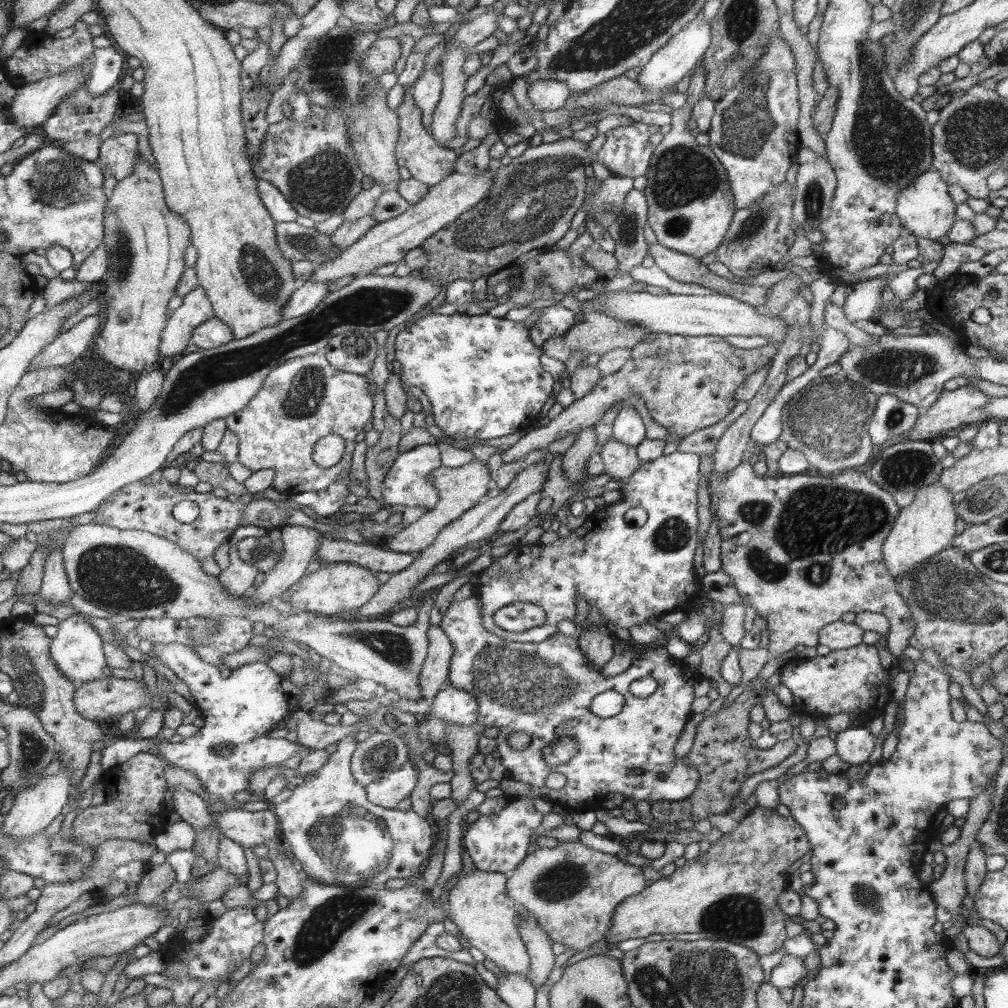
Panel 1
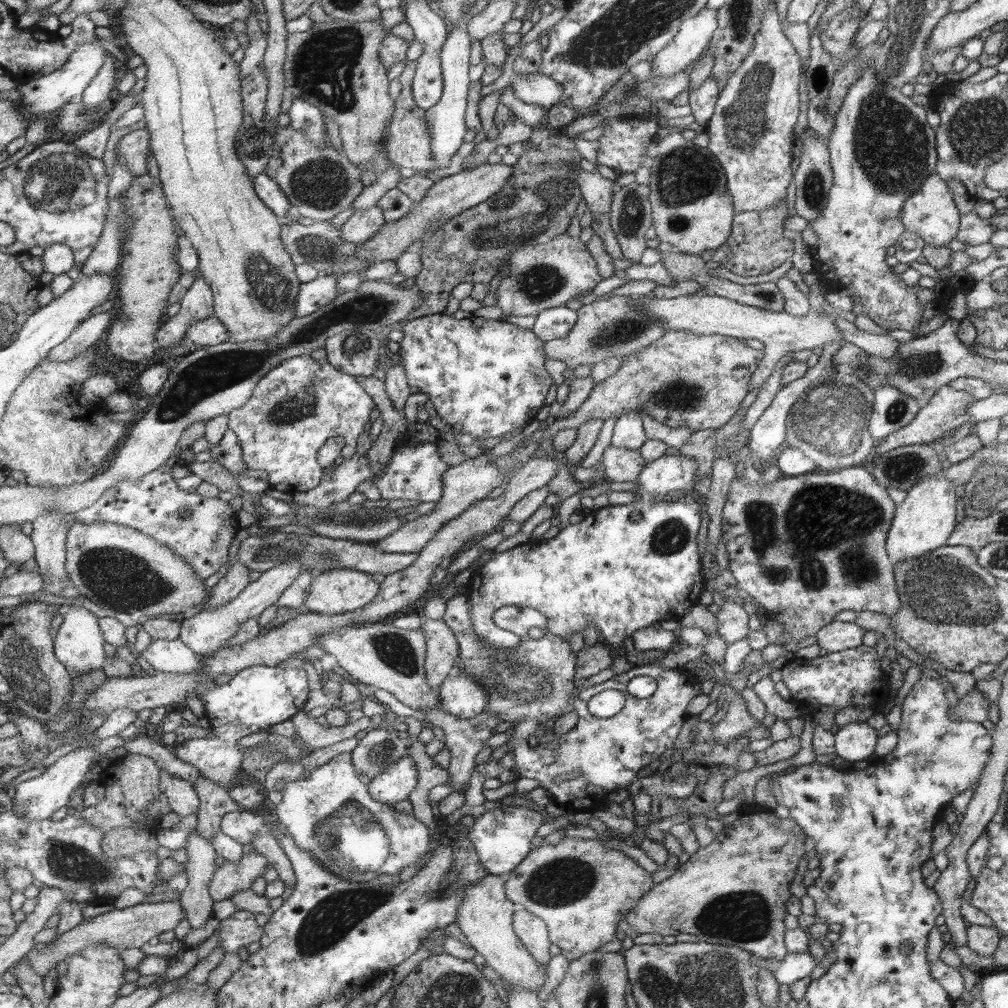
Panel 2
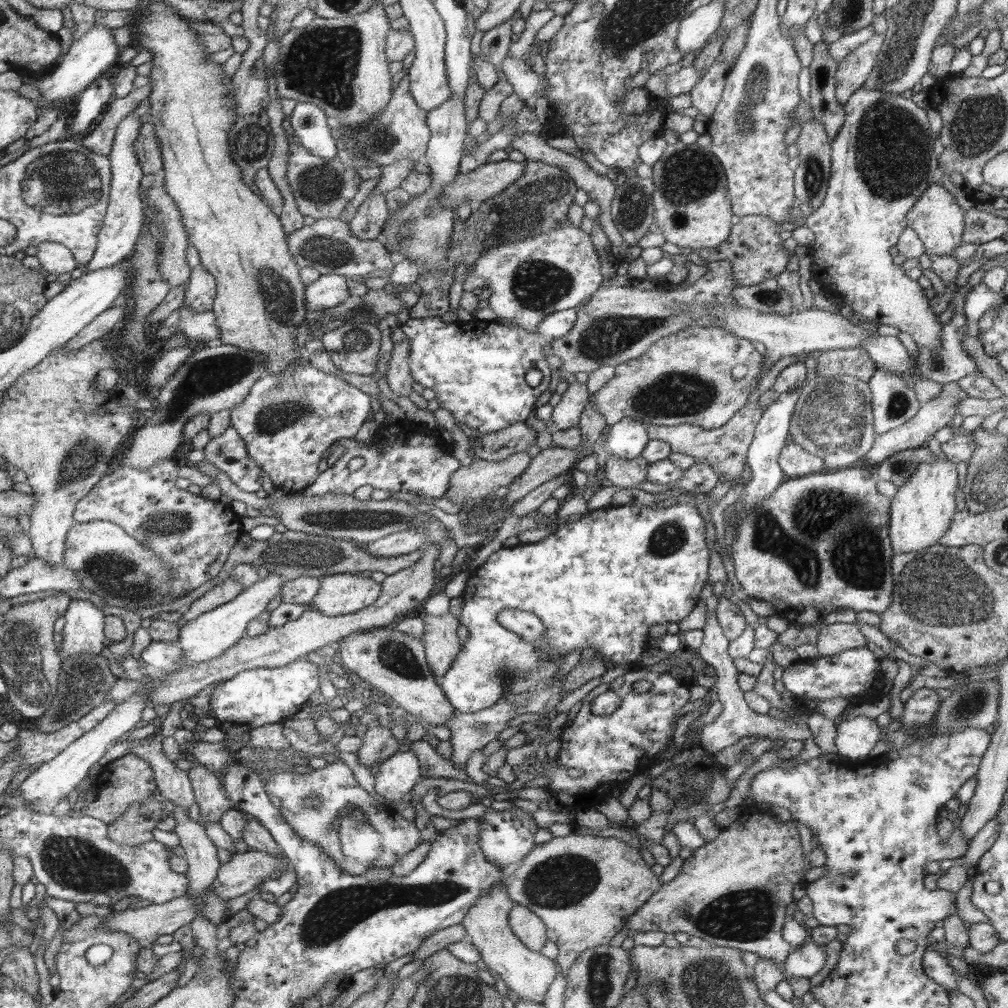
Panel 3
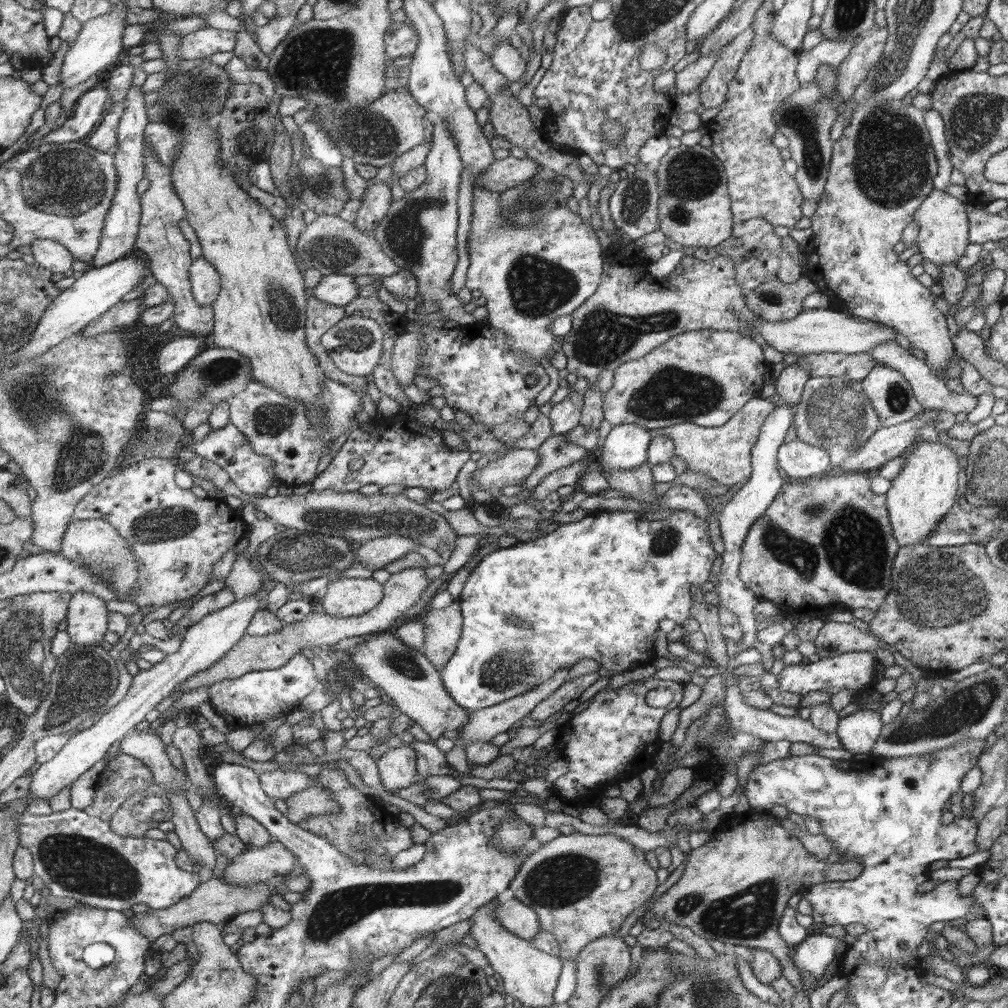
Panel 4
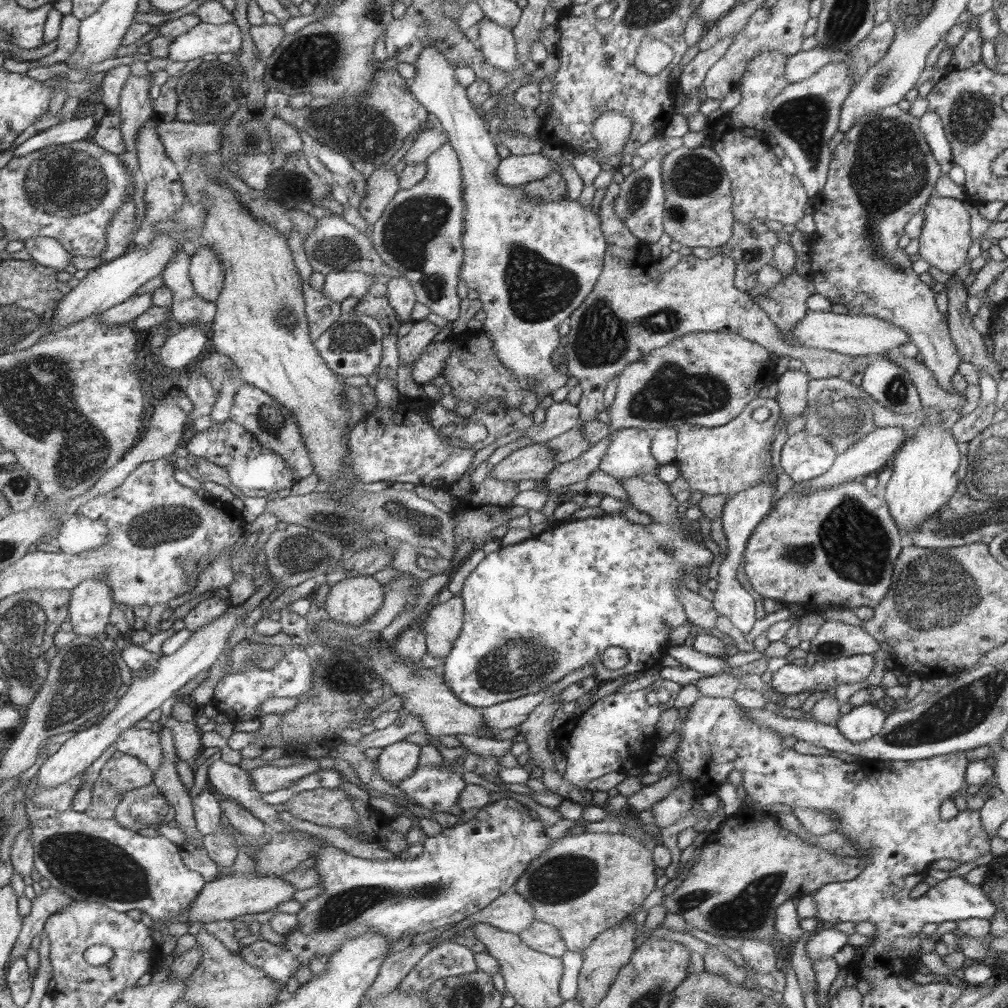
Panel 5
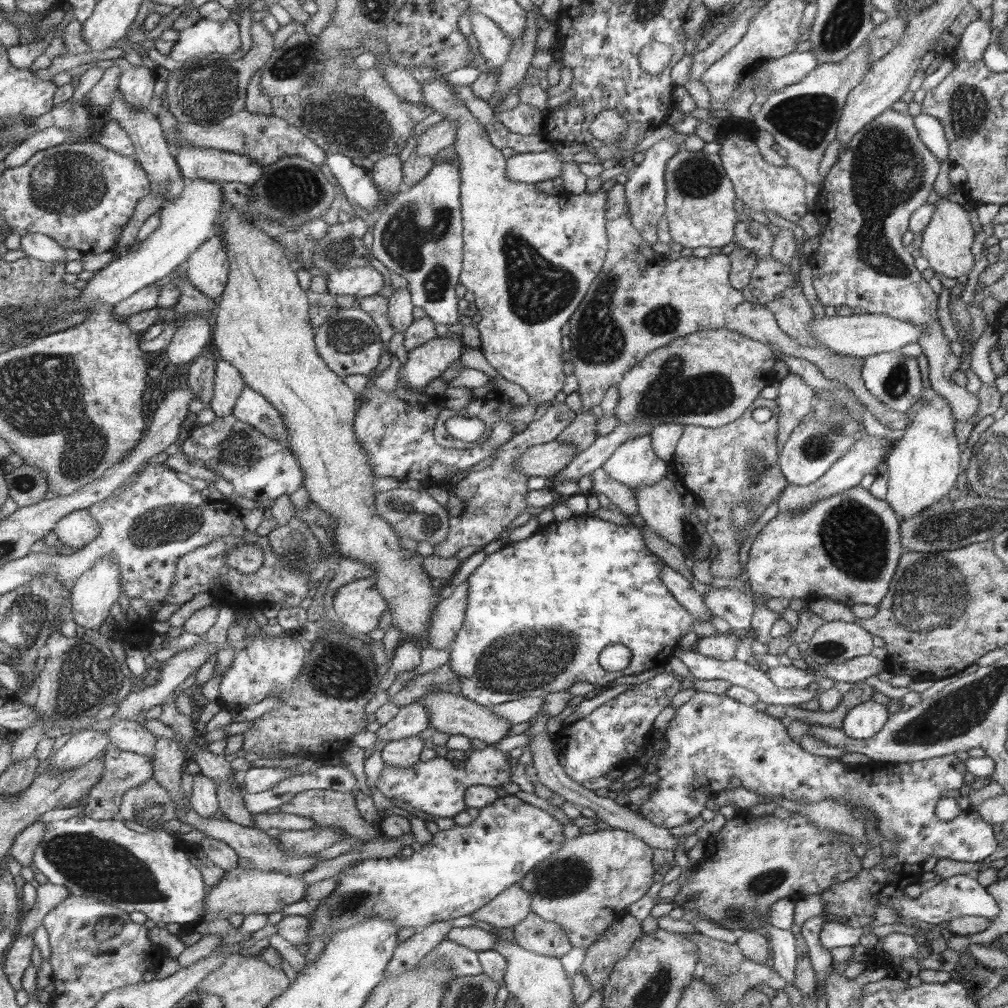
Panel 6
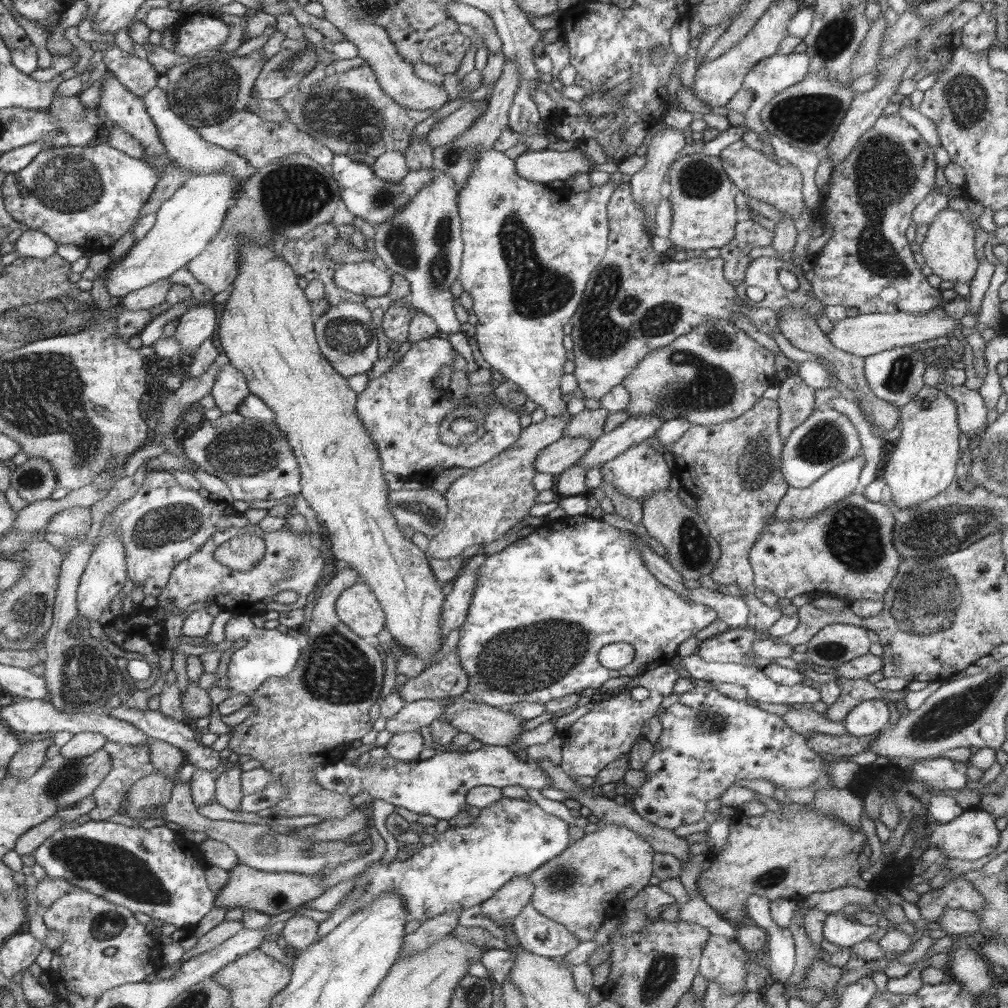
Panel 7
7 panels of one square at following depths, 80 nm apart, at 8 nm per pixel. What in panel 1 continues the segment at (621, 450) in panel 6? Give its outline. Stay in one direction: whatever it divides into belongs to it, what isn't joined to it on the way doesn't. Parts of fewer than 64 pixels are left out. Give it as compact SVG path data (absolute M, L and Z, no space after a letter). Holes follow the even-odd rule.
M632 405L622 407L613 422L613 438L628 446L639 446L647 440L647 427Z

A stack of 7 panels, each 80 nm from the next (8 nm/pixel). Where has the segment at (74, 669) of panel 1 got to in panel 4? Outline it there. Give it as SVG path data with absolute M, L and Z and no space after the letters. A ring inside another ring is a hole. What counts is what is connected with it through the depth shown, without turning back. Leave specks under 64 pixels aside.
M76 593L67 608L66 631L71 647L83 648L104 640L108 610L102 598L90 593Z

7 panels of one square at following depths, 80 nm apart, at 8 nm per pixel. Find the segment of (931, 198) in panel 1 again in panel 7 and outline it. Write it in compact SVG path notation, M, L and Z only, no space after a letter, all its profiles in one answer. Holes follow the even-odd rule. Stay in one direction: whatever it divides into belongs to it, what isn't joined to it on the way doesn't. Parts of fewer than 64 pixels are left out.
M946 207L940 211L934 220L929 223L926 238L921 242L921 253L926 264L932 268L942 280L967 282L972 280L976 274L979 262L976 259L976 248L974 247L974 228L966 221L962 211Z

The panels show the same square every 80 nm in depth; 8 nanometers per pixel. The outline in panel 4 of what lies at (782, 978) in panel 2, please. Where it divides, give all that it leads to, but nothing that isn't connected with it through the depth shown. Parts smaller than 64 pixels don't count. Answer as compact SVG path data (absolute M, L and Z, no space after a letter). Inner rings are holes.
M813 930L806 940L795 946L795 966L800 971L811 972L817 979L822 979L827 967L834 963L836 946L840 942L836 938Z

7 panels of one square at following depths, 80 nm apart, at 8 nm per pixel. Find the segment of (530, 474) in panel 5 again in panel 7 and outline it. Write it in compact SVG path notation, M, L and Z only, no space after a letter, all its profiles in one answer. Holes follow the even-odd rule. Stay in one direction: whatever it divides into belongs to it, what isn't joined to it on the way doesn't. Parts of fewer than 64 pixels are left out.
M586 437L560 438L554 445L546 450L535 460L535 469L539 474L557 476L577 464L584 458L584 454L595 445L596 440Z

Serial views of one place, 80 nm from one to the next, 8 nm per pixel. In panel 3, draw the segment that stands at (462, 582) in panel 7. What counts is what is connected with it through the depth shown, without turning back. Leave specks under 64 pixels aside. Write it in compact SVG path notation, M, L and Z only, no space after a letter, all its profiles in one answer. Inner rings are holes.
M447 612L443 616L427 614L423 621L425 627L421 641L425 646L425 657L431 673L436 680L440 680L441 676L450 670L451 664L463 647L456 633L460 620L458 616L452 616Z

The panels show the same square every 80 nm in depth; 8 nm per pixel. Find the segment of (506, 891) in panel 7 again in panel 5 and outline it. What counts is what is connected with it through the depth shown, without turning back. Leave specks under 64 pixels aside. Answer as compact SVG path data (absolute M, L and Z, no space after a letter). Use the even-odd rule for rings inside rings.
M515 891L512 894L499 896L478 913L472 914L463 922L457 922L453 930L461 934L468 925L486 923L519 936L520 932L528 929L534 920L532 906Z

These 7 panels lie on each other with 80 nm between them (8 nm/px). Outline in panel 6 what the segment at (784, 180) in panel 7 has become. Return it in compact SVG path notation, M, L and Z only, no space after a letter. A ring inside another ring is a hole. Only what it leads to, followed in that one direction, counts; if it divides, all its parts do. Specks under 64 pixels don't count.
M737 129L733 134L719 135L715 140L721 140L720 150L717 152L721 158L731 181L735 182L736 194L744 202L744 206L754 212L771 210L786 220L797 223L798 220L810 211L807 206L806 182L796 169L775 166L762 157L755 142L754 134L744 136Z

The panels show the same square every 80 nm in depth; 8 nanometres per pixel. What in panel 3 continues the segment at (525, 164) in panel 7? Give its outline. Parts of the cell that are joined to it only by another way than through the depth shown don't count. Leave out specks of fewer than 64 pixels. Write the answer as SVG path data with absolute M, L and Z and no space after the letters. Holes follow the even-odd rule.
M505 159L484 163L468 173L460 173L454 184L448 185L439 196L444 207L456 210L465 200L484 202L503 192L523 176L523 162Z

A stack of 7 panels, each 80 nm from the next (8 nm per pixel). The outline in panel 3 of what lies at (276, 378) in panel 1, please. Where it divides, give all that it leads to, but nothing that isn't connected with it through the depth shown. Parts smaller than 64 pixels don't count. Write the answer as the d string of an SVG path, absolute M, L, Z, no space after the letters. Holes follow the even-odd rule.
M305 360L298 362L294 370L288 370L280 378L262 376L260 381L252 386L251 394L248 394L245 401L230 409L231 427L239 431L252 459L270 475L270 480L276 489L291 493L295 490L302 491L308 485L315 484L320 473L316 468L328 448L340 438L354 439L362 424L369 420L370 410L372 402L368 394L338 376L324 374L318 367L312 366Z

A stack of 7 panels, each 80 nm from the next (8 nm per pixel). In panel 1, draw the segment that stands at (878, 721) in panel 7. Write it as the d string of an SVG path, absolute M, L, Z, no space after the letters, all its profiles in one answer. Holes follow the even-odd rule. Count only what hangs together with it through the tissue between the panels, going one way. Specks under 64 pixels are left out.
M864 722L838 732L835 740L837 754L848 764L862 764L870 758L876 746L876 737L866 729Z

